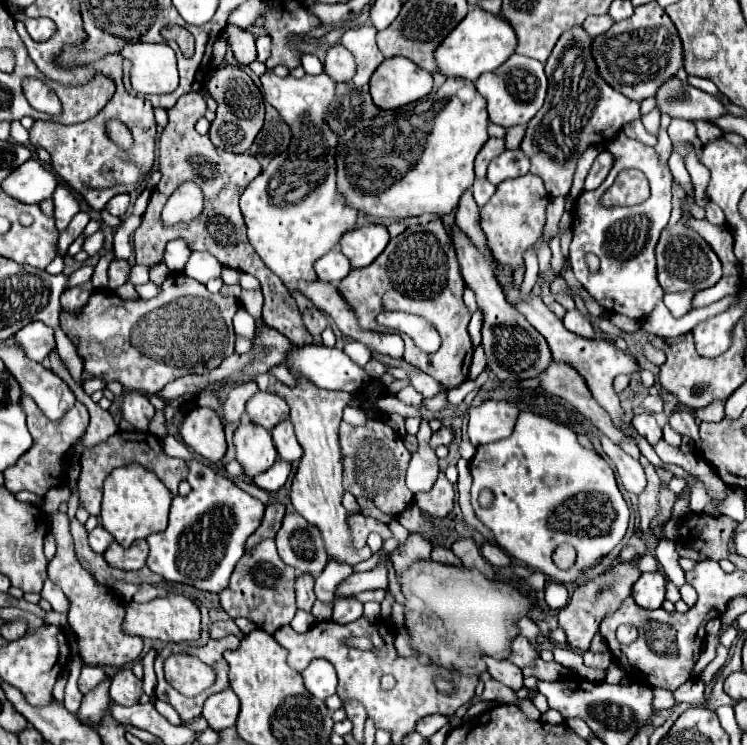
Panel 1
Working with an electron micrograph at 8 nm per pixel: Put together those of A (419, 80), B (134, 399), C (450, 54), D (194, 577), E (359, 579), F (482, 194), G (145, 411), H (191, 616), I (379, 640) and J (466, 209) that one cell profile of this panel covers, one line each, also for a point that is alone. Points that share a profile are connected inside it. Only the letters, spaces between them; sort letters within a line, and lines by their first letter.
A
B G
C
D
E
F
H
I
J

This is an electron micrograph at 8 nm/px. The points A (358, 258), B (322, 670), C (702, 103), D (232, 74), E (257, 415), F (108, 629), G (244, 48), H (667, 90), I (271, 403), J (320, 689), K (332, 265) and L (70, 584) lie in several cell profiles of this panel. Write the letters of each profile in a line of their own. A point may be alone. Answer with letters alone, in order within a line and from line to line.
A
B J
C H
D
E I
F L
G
K

